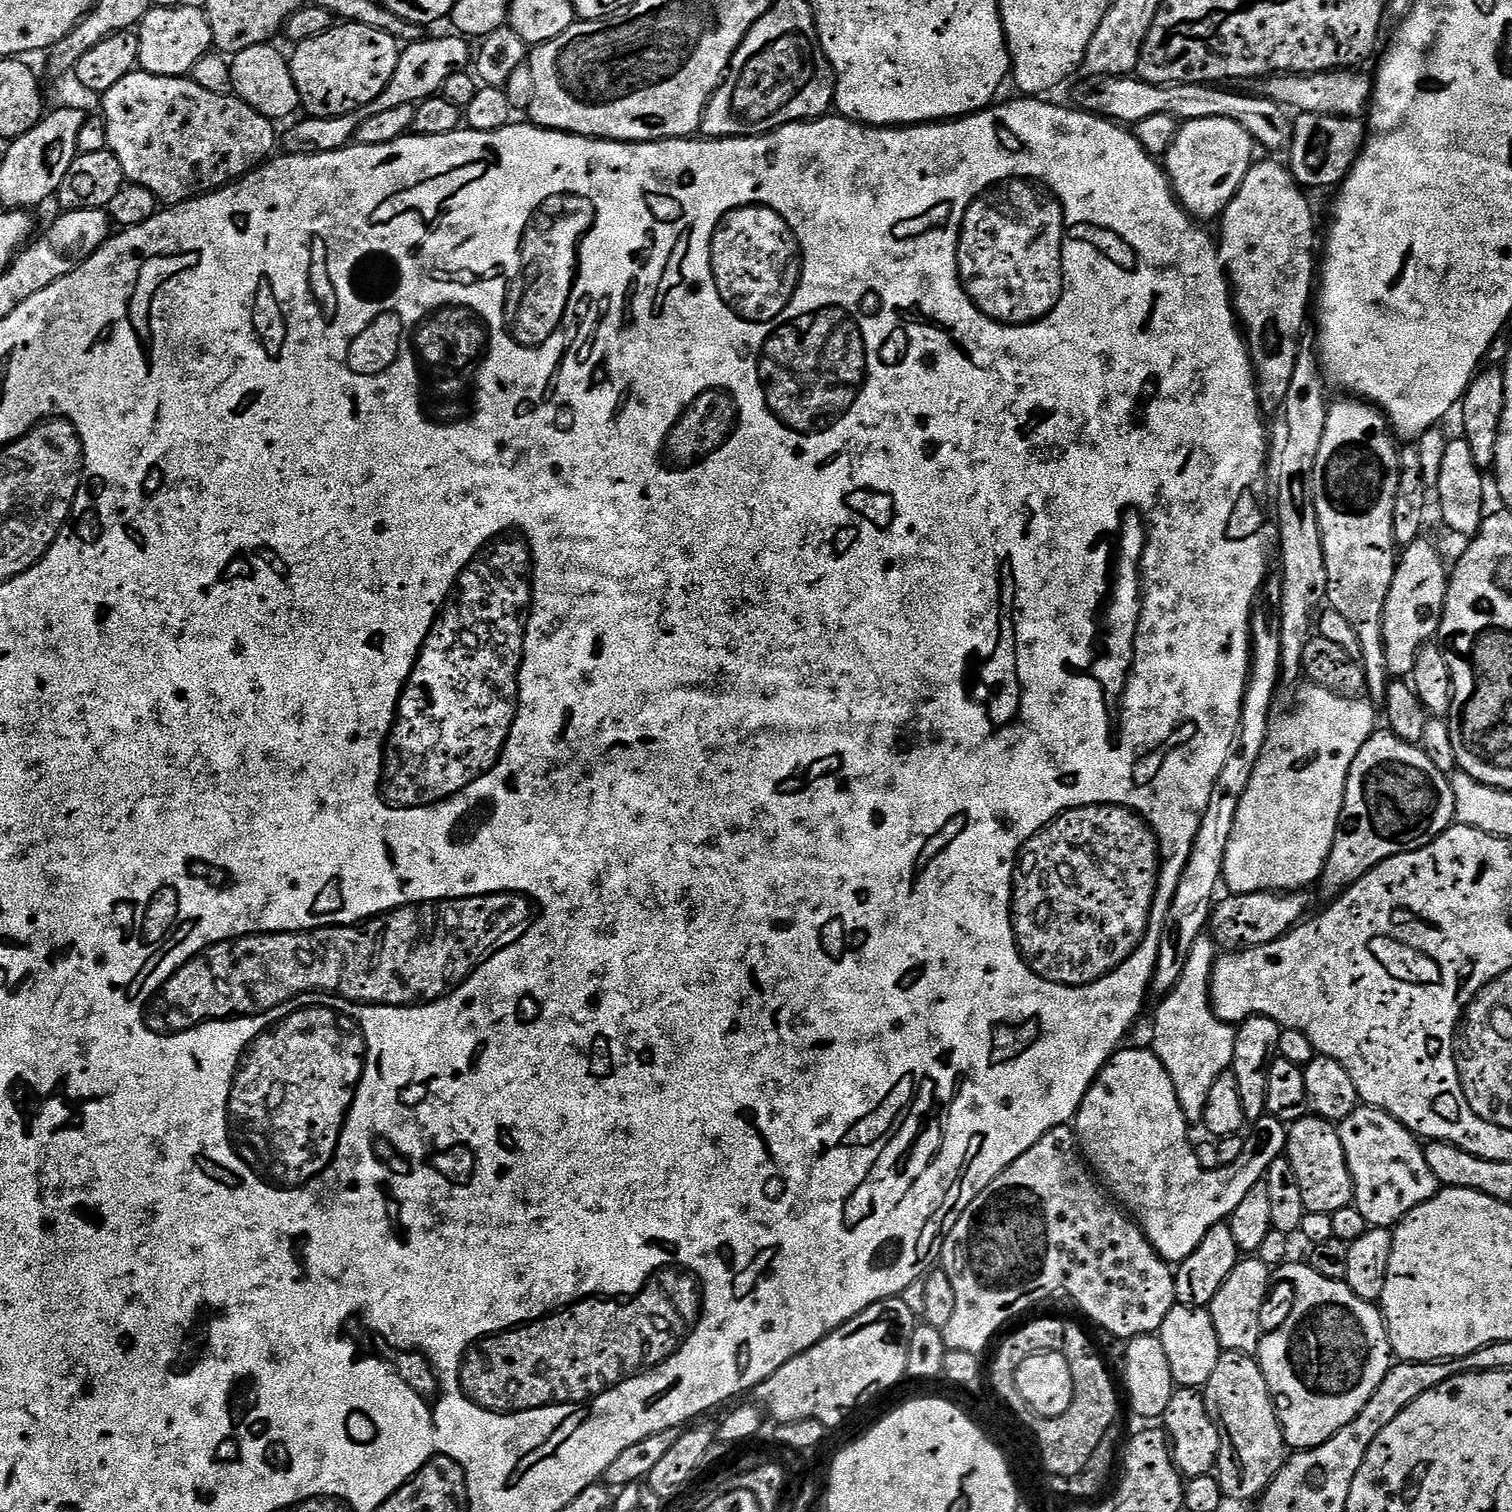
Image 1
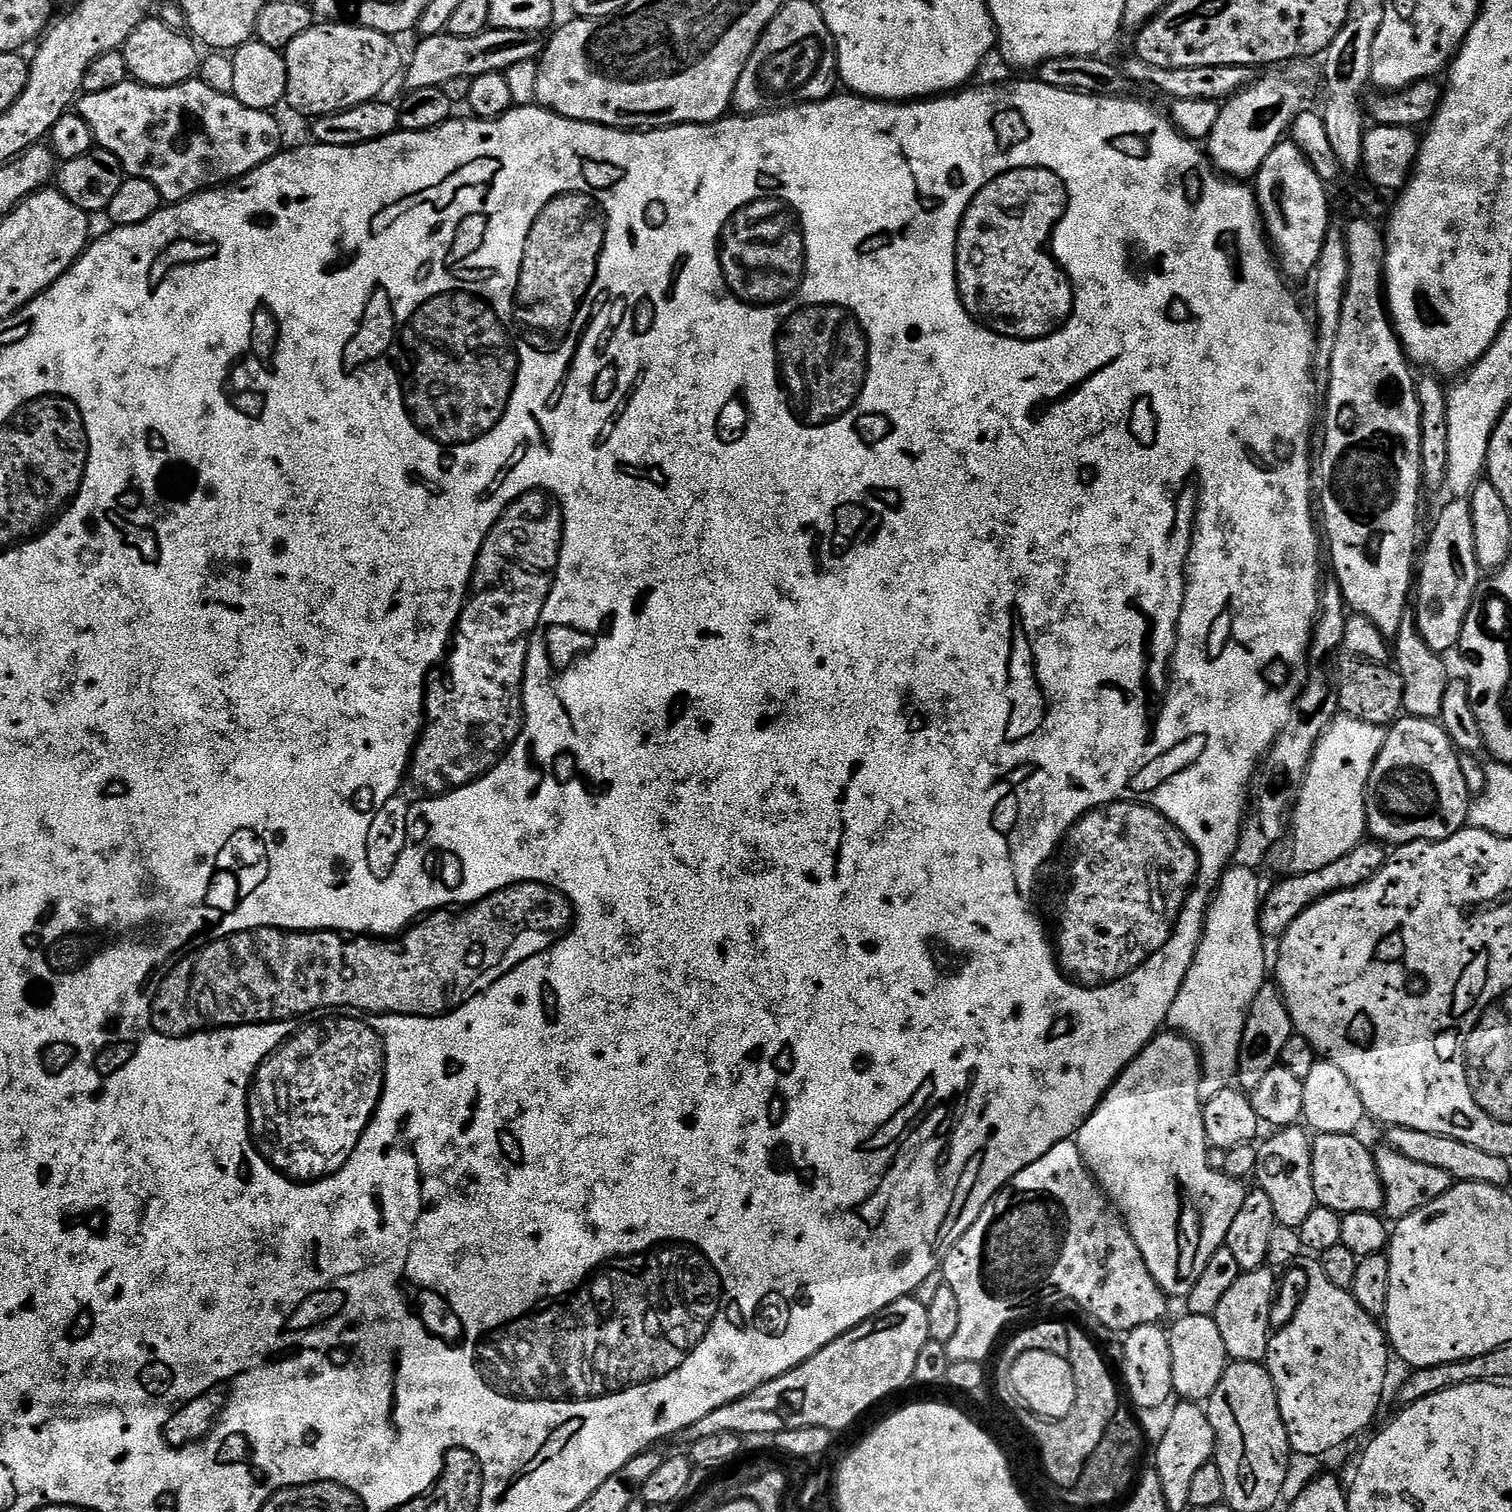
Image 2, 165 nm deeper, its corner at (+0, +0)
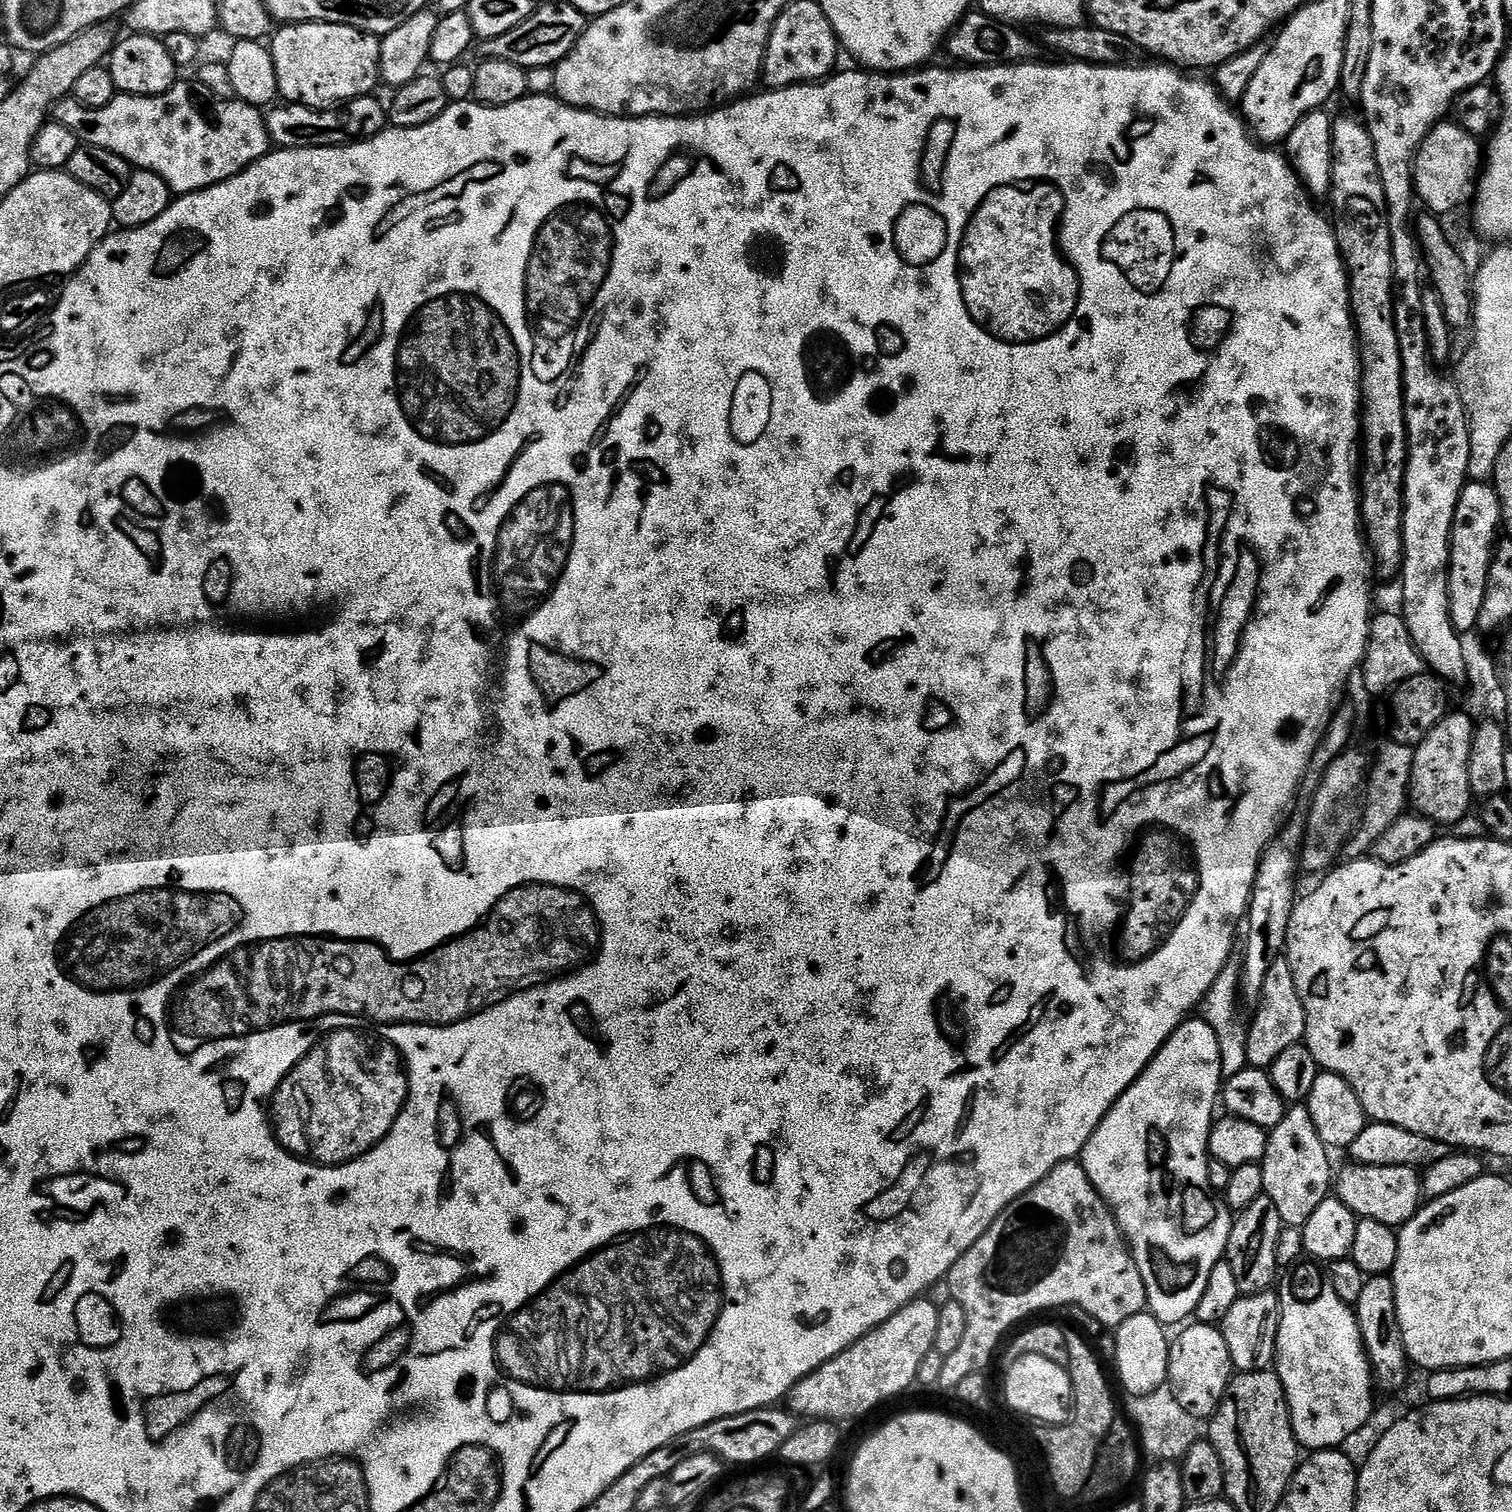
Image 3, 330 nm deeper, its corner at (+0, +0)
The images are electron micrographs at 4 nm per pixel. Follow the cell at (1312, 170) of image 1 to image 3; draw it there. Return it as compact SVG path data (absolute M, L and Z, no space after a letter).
M1455 122L1435 124L1417 150L1412 165L1412 182L1419 203L1421 200L1431 215L1447 217L1447 212L1454 211L1467 196L1469 199L1474 177L1481 166L1482 144L1477 137L1471 136L1465 128L1459 128Z

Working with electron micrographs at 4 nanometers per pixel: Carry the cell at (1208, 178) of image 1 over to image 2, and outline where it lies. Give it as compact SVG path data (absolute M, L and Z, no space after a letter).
M1284 70L1269 71L1272 72L1269 76L1261 75L1255 84L1236 93L1221 107L1206 137L1206 155L1225 177L1255 177L1270 150L1281 144L1296 115L1305 107L1299 82L1280 71Z

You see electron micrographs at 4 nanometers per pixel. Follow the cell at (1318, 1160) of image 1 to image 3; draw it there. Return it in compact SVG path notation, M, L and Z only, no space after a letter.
M1349 1163L1349 1168L1339 1169L1338 1175L1334 1180L1334 1192L1340 1201L1350 1210L1357 1218L1365 1220L1377 1220L1386 1226L1399 1229L1408 1223L1422 1207L1422 1180L1415 1168L1399 1168L1398 1166L1366 1166L1365 1164Z

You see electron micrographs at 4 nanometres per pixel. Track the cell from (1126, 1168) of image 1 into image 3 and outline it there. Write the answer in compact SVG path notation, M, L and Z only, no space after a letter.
M1202 1018L1185 1020L1156 1051L1144 1073L1116 1099L1082 1153L1086 1174L1094 1190L1098 1190L1105 1204L1112 1209L1142 1274L1148 1295L1147 1311L1165 1326L1183 1325L1195 1313L1206 1291L1210 1270L1225 1259L1228 1251L1234 1213L1212 1189L1208 1177L1208 1135L1212 1133L1212 1111L1216 1104L1218 1108L1223 1076L1218 1038L1212 1027Z

